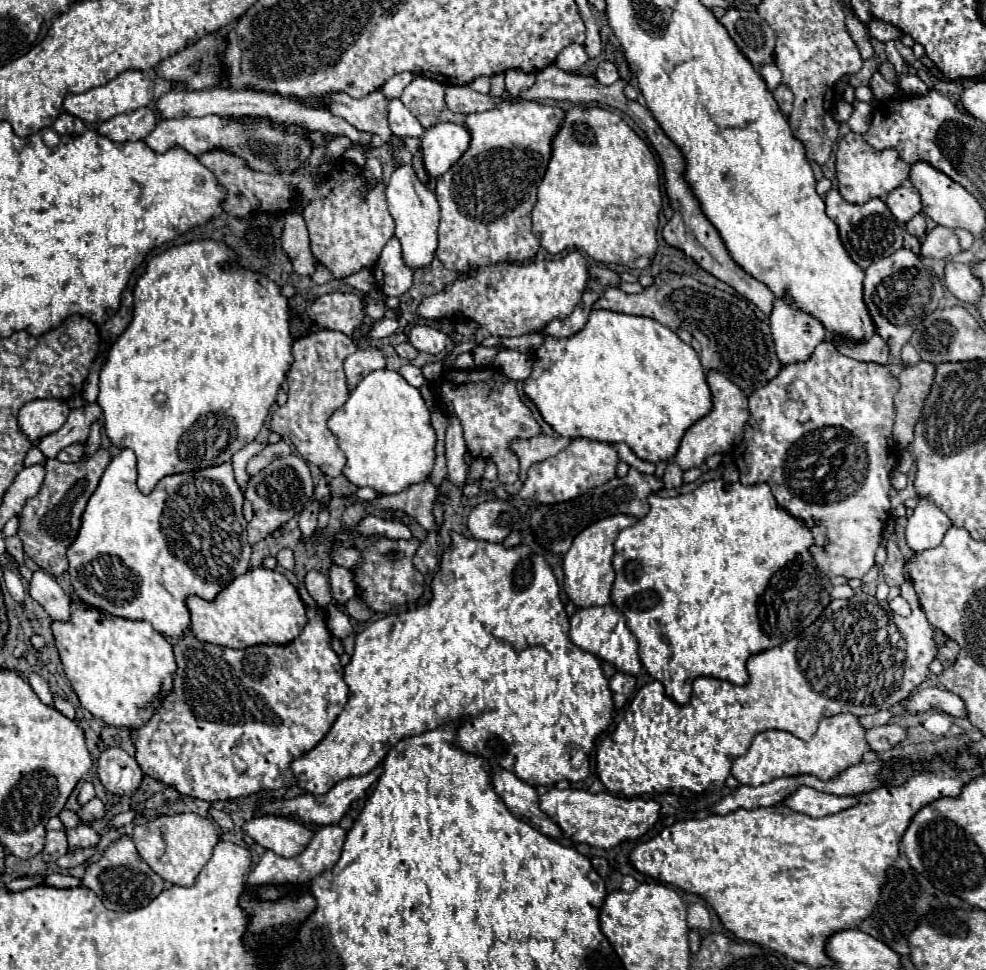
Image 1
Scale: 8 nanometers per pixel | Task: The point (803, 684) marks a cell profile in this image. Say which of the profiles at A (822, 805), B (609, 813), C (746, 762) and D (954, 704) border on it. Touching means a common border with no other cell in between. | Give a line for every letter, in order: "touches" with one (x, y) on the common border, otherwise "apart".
A: apart
B: touches (627, 797)
C: touches (790, 733)
D: touches (909, 695)

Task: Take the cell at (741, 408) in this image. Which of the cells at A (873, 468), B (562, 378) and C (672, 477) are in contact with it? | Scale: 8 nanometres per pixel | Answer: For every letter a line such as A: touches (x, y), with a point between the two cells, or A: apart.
A: touches (746, 422)
B: touches (701, 417)
C: touches (678, 464)

